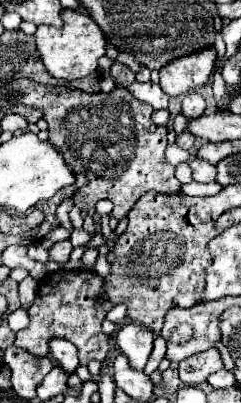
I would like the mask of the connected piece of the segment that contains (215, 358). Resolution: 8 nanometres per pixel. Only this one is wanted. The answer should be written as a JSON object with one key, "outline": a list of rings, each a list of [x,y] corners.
{"outline":[[[217,348],[203,350],[199,354],[193,354],[191,358],[185,358],[179,362],[179,376],[185,384],[199,384],[209,378],[209,374],[223,368],[221,356]]]}

